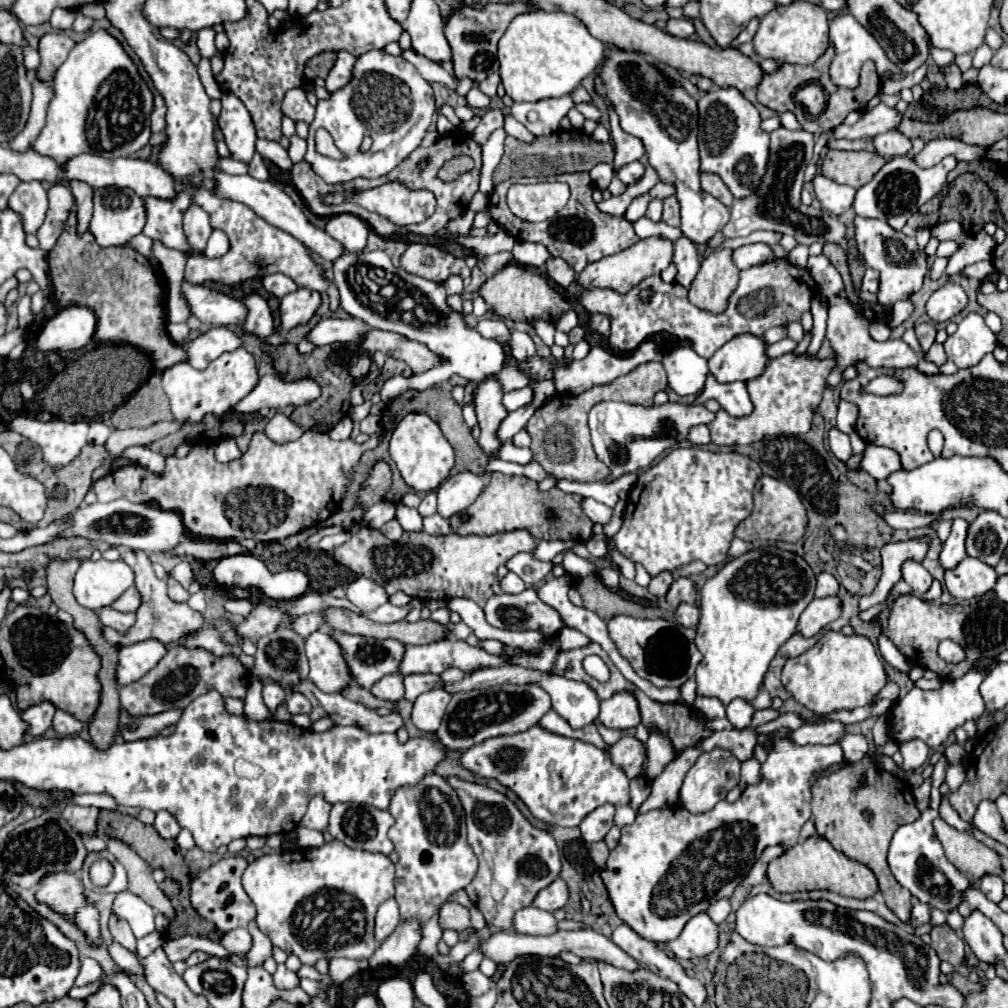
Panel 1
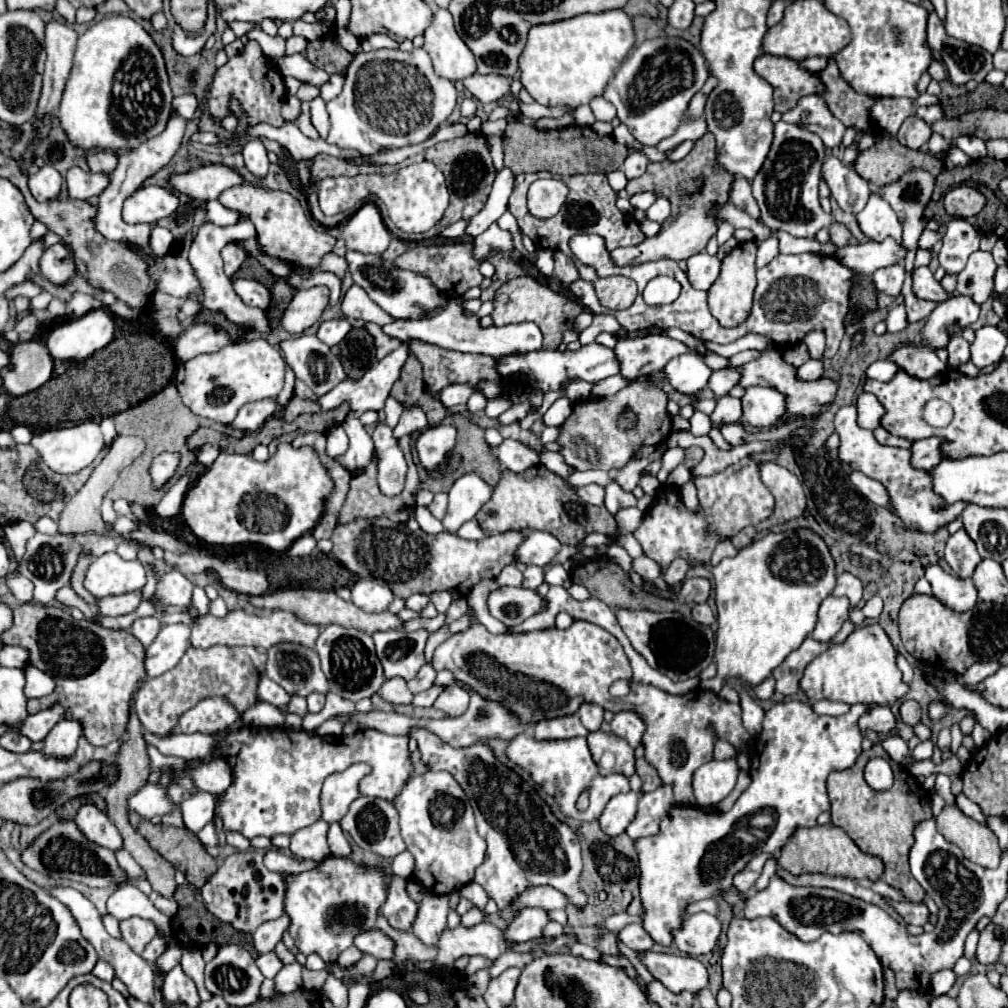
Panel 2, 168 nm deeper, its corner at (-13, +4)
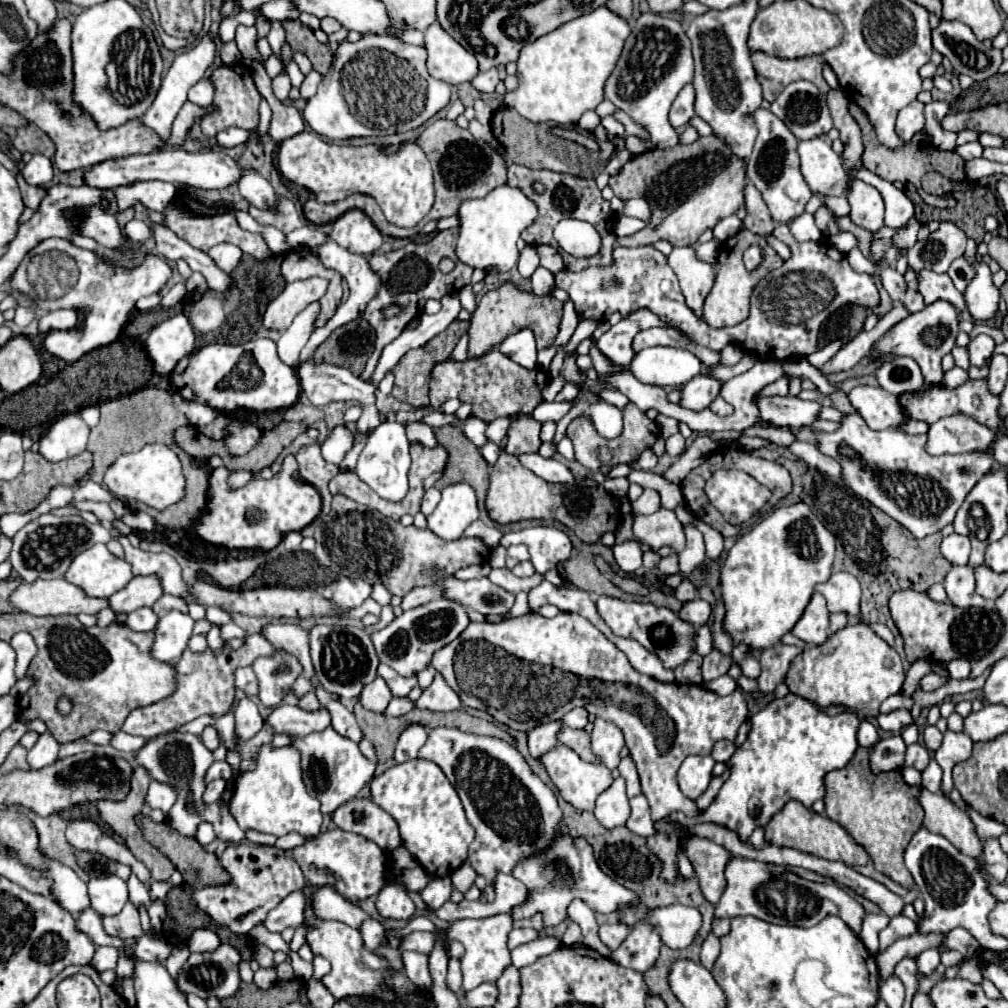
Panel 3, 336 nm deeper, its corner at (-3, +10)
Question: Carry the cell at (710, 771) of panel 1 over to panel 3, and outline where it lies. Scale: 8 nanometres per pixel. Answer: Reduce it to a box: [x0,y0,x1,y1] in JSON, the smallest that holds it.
[679,756,715,800]

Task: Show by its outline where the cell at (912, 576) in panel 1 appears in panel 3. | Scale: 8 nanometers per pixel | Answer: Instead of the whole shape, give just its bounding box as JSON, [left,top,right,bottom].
[943,566,985,608]

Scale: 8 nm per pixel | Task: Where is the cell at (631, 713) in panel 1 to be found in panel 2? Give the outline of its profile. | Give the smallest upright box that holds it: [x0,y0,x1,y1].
[611,712,645,748]

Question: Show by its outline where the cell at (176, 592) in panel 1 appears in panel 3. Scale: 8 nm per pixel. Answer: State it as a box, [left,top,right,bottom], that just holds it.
[109,576,163,612]

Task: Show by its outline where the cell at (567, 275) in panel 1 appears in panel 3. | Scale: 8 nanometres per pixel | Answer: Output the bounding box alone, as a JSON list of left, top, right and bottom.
[537,246,565,274]

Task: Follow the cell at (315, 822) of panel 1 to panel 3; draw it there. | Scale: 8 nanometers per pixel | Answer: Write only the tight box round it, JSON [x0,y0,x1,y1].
[293,728,375,816]

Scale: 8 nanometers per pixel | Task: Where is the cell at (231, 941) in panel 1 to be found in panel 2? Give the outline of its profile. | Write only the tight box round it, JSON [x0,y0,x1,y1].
[253,914,291,952]

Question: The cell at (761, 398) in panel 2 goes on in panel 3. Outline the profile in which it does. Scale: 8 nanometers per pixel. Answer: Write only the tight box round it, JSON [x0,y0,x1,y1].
[753,396,821,426]

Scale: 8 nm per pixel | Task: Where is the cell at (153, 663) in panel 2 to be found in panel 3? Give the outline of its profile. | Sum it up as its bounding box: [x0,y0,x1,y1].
[151,610,193,662]

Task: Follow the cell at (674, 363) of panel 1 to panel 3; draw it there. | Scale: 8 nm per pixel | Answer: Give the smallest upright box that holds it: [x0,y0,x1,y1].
[627,346,701,388]

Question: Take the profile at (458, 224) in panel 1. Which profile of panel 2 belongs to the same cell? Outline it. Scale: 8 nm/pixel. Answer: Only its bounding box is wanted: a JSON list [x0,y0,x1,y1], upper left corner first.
[441,220,467,238]

